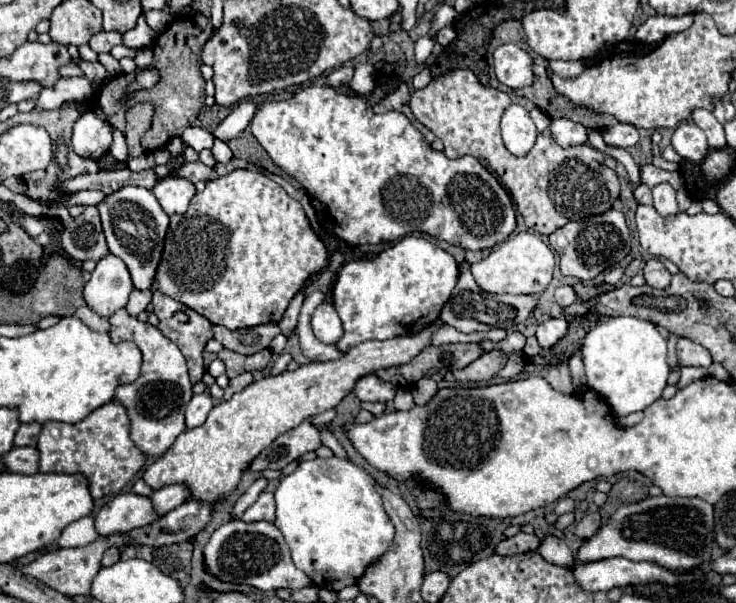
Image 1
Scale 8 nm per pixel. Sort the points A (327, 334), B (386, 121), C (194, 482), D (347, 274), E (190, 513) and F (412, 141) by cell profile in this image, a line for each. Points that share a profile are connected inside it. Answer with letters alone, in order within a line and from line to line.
A
B F
C
D
E

